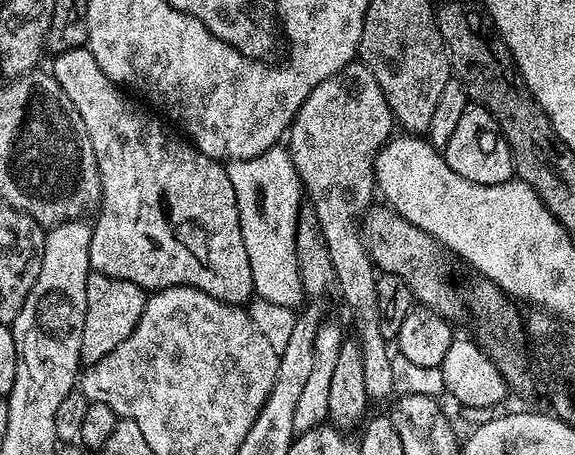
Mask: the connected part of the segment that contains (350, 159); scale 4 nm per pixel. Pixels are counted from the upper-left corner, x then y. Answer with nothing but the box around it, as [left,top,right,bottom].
[287,60,395,404]

